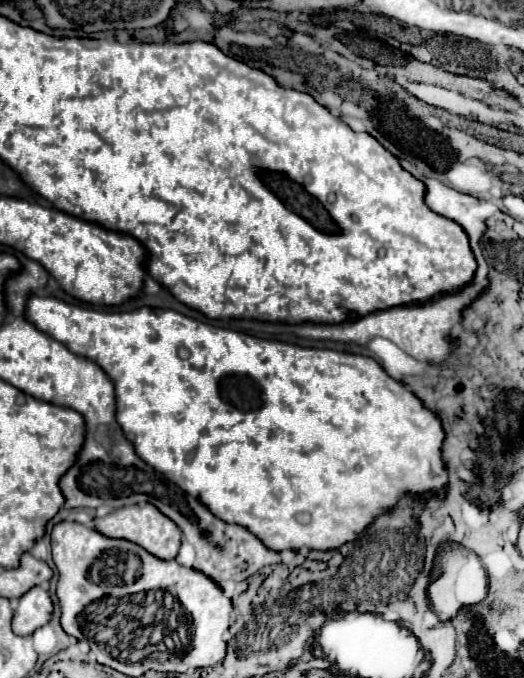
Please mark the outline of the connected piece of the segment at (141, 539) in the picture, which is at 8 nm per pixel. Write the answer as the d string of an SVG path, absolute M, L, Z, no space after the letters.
M153 504L117 508L111 514L107 514L105 518L97 520L97 530L103 532L105 536L111 536L111 538L131 540L131 542L147 548L151 554L163 558L163 560L173 560L179 554L179 546L181 546L179 526L171 518L167 518L163 512L159 512L159 508L155 508Z

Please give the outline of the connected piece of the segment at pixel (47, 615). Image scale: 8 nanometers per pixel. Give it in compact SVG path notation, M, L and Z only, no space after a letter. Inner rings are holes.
M41 586L31 588L17 602L17 610L13 616L13 632L17 636L31 636L37 628L51 622L53 600L49 592Z

